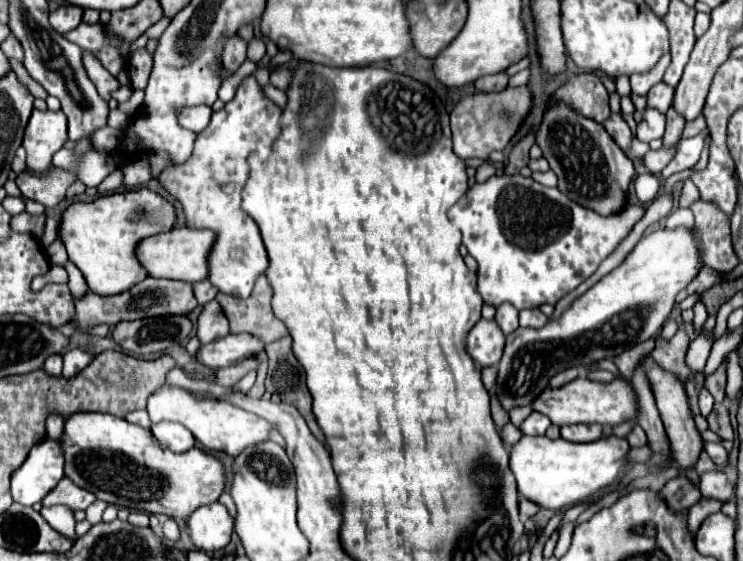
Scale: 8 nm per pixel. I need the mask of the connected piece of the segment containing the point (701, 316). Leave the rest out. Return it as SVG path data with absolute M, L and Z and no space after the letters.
M697 300L697 302L695 302L695 306L693 306L693 312L695 312L693 326L695 326L695 330L697 330L697 332L701 332L701 326L703 326L703 322L707 320L707 310L705 310L705 306Z

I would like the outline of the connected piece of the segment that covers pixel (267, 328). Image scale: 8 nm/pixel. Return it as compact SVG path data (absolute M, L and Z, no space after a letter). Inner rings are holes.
M265 276L257 278L251 296L245 300L219 292L219 302L223 304L223 310L231 322L231 332L249 332L259 336L263 342L275 342L281 336L287 336L287 326L273 314L271 296L273 290Z

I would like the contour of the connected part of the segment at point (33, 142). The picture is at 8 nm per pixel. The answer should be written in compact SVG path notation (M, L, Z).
M33 110L23 136L27 168L35 174L51 168L53 154L67 142L67 120L63 112Z

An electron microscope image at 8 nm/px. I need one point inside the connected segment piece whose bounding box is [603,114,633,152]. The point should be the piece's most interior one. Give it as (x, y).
(616, 126)

